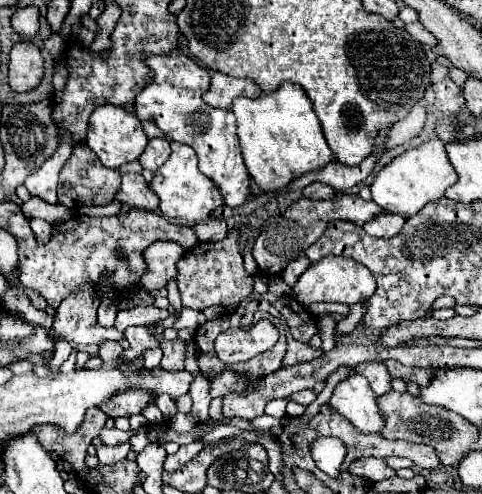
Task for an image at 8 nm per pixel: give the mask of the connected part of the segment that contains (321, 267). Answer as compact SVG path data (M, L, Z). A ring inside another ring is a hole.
M327 255L323 259L319 259L317 263L313 263L295 283L295 287L291 289L291 295L301 303L301 305L309 305L309 303L361 303L365 299L369 299L375 293L375 277L371 275L371 271L355 261L355 259L347 259L341 255Z

